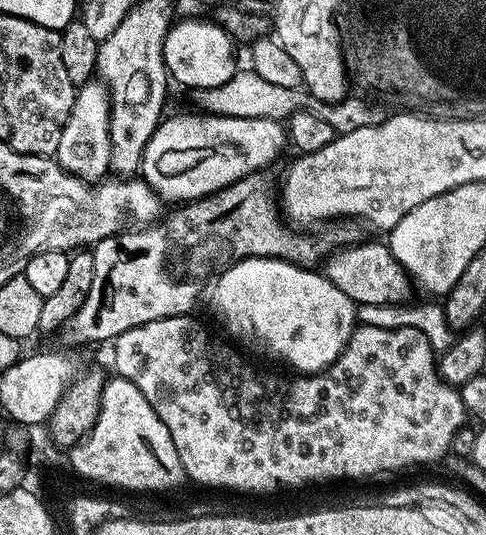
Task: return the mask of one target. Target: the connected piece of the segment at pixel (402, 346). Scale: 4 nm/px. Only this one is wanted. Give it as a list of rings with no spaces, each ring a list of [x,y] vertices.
[[[179,314],[166,316],[162,320],[150,320],[150,324],[138,324],[138,328],[130,328],[119,334],[111,347],[112,362],[116,365],[115,373],[130,380],[130,384],[134,384],[134,388],[138,388],[142,396],[146,396],[150,408],[158,412],[158,420],[166,424],[170,440],[174,440],[174,448],[178,448],[178,460],[182,460],[185,475],[191,481],[193,478],[204,486],[221,486],[224,490],[245,490],[248,494],[268,494],[271,490],[284,490],[287,486],[308,486],[311,482],[332,482],[335,478],[372,478],[375,474],[386,473],[387,470],[404,470],[407,466],[428,466],[431,462],[439,463],[449,453],[454,434],[466,425],[460,391],[440,377],[430,340],[426,340],[426,336],[418,332],[418,328],[399,326],[387,330],[357,325],[344,350],[326,369],[320,373],[292,376],[294,378],[289,382],[284,374],[264,375],[262,371],[255,370],[239,354],[241,351],[235,345],[232,346],[219,346],[218,343],[212,342],[207,328],[196,316]]]

